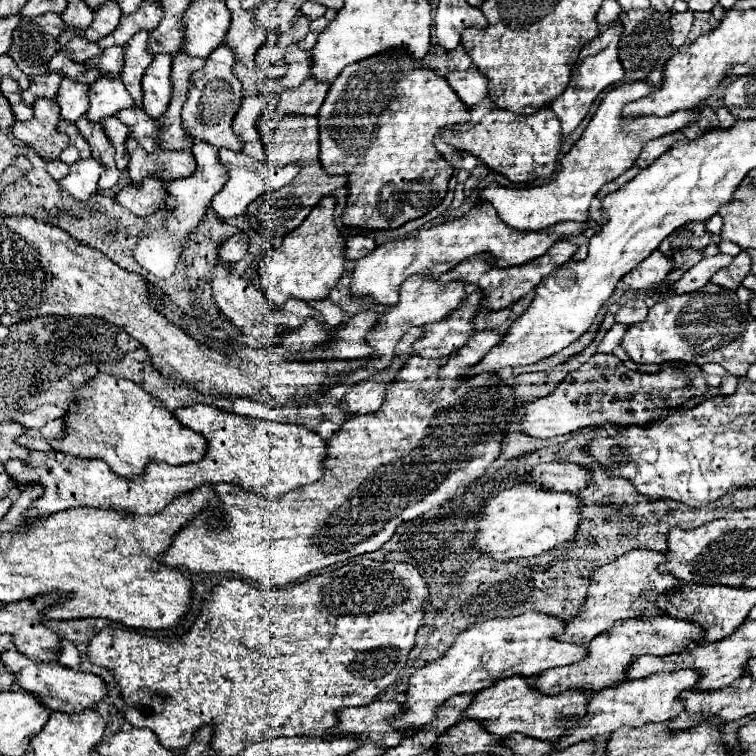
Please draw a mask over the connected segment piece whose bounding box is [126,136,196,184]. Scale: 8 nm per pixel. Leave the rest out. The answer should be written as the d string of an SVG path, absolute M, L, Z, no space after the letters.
M132 136L126 140L126 150L130 154L128 174L134 184L140 184L142 178L152 174L164 180L184 178L184 176L190 176L196 168L196 160L188 150L176 150L176 152L156 150L148 154L140 148L140 144L136 144L136 140L132 140Z

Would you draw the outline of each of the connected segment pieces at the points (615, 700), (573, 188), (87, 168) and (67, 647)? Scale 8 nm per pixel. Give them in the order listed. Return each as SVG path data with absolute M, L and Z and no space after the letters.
M678 670L670 674L654 674L644 680L628 680L614 688L602 688L588 702L588 712L580 720L580 728L570 736L560 738L556 748L568 748L580 740L590 740L594 736L610 736L614 730L622 726L638 728L646 722L666 722L676 718L684 710L684 702L680 700L680 692L692 688L700 680L700 672L696 670Z
M642 80L626 82L626 84L612 88L610 92L606 92L594 118L590 120L588 128L584 130L582 138L561 158L560 163L565 163L565 168L557 172L554 180L550 180L542 186L528 186L528 188L526 186L508 188L508 186L500 186L500 184L490 184L488 188L480 190L478 204L492 204L496 208L498 216L510 228L516 228L516 230L534 230L536 232L536 230L554 226L558 222L568 222L568 220L586 222L588 206L590 206L590 200L596 196L596 192L604 184L616 180L620 174L630 170L648 140L682 130L684 126L688 126L690 122L696 120L696 116L698 116L696 110L682 110L682 112L676 112L676 114L670 114L664 118L642 116L638 120L624 124L624 128L622 128L620 126L622 108L632 100L644 98L652 90L654 88L644 84Z
M94 158L78 160L70 166L70 174L60 180L60 188L72 194L76 200L88 200L98 190L100 162Z
M64 640L62 654L60 654L58 662L64 664L64 666L68 666L68 668L78 668L80 666L80 652L76 650L74 644L68 644L68 640Z

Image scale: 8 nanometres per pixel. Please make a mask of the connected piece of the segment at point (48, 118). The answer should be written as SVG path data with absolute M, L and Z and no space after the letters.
M38 98L34 102L34 118L28 122L16 122L14 136L32 146L44 160L52 160L70 144L70 138L58 130L58 122L60 110L56 108L56 102Z

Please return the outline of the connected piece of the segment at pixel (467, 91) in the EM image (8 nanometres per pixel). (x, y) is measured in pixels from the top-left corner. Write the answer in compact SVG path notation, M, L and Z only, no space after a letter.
M452 70L446 80L468 108L488 98L488 78L478 70Z

